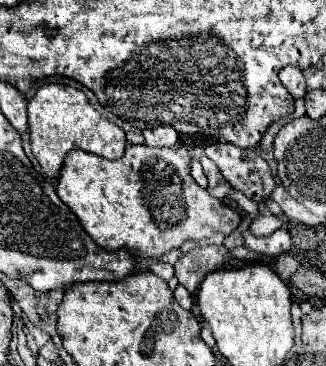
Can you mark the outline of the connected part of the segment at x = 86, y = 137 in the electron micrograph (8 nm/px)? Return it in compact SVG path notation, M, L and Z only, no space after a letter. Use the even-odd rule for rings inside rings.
M45 84L27 104L31 148L39 166L47 176L59 176L63 158L69 150L81 148L103 158L121 158L125 152L125 132L103 118L87 100L87 96L71 86Z

